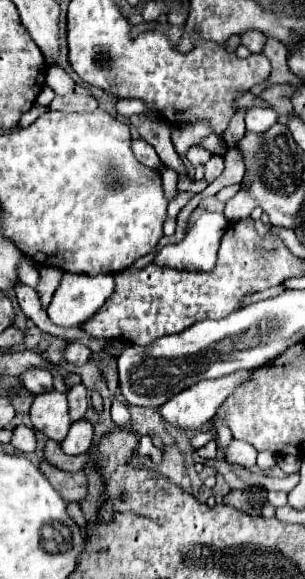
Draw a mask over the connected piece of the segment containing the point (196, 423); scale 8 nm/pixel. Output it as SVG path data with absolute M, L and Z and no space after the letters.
M239 370L231 376L215 378L215 380L203 380L177 396L173 396L169 402L165 402L159 412L161 416L185 430L201 430L213 416L217 406L231 394L231 390L243 382L249 376L247 370Z

